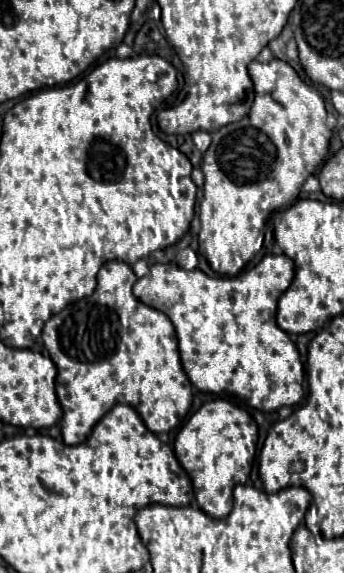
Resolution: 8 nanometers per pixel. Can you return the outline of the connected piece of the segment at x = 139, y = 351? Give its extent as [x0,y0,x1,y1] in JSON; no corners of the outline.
[43,260,192,446]

